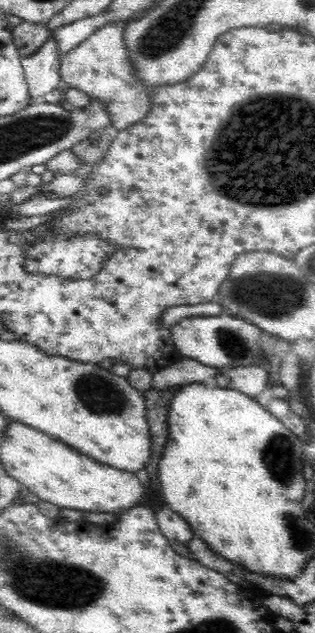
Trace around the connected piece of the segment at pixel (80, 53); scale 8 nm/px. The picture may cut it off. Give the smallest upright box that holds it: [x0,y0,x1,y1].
[59,24,151,131]

